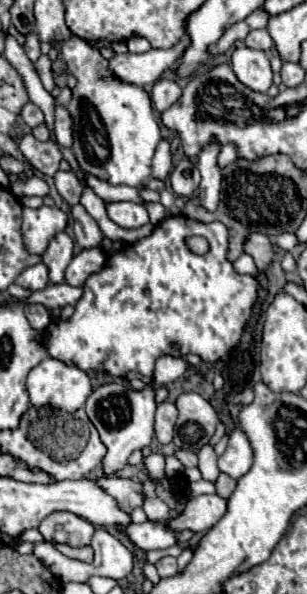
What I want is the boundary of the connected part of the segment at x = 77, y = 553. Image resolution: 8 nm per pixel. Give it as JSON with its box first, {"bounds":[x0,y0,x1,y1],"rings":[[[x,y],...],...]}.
{"bounds":[54,543,94,563],"rings":[[[54,543],[54,547],[62,553],[62,555],[66,555],[66,557],[70,557],[70,559],[78,559],[78,561],[84,561],[84,563],[92,563],[94,561],[94,549],[92,547],[70,547],[70,545],[56,545]]]}

